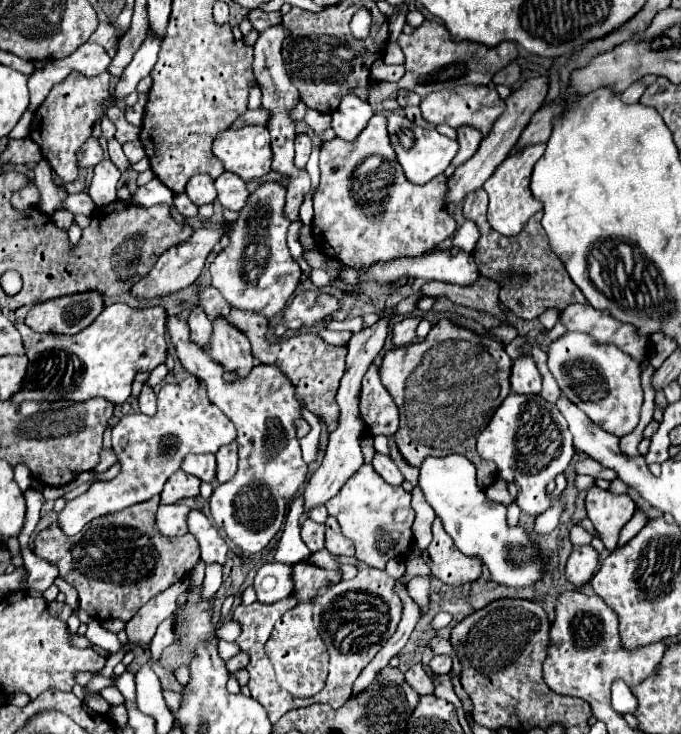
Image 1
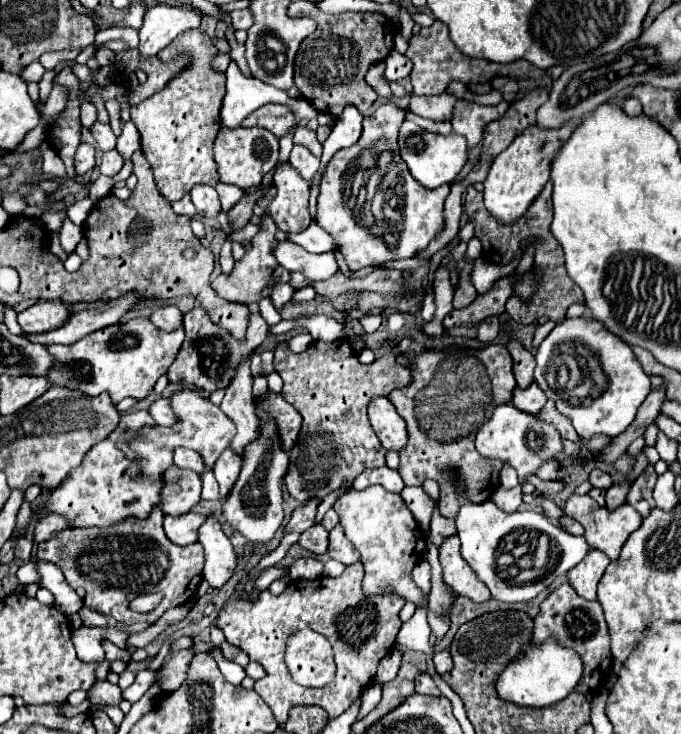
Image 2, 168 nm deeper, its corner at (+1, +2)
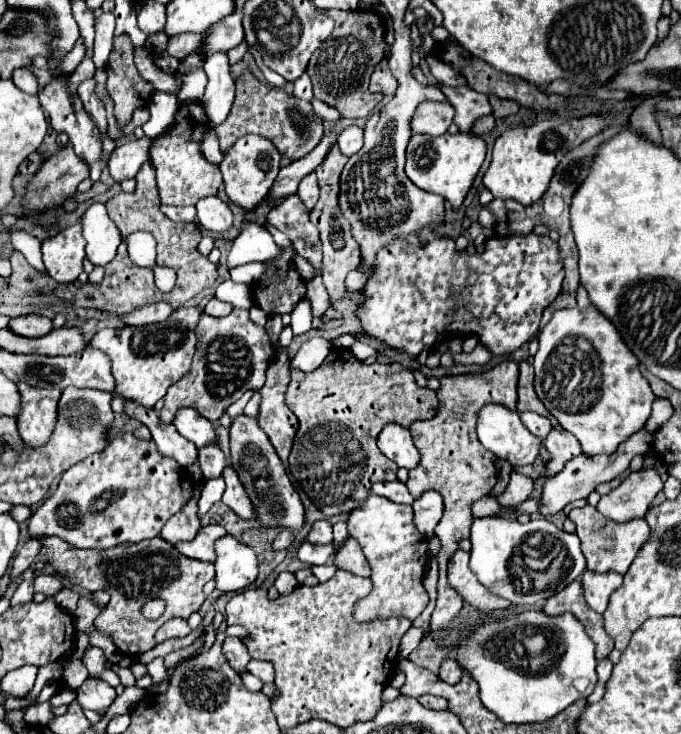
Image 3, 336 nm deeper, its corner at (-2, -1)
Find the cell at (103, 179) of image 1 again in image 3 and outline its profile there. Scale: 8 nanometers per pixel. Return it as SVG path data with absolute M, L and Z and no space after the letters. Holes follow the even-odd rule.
M140 138L140 140L130 140L114 148L108 168L110 174L116 182L122 182L126 178L134 178L140 166L148 160L148 150L152 146L152 138Z

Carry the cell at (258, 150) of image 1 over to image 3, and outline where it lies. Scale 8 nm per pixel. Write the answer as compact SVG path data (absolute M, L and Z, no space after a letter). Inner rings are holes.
M252 134L240 138L220 164L220 172L224 176L224 186L230 202L244 210L254 210L268 198L270 188L278 176L278 170L280 170L280 152L276 150L276 146L272 146L272 142L268 142L266 138Z

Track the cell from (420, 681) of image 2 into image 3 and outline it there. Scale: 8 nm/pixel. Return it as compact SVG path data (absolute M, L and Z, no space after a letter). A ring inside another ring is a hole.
M420 696L418 698L422 706L426 708L432 708L432 710L446 710L446 700L444 698L438 698L438 696Z

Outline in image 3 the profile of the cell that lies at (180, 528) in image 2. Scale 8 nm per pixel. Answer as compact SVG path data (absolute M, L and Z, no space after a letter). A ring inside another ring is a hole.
M204 526L204 528L200 528L200 534L192 542L180 542L180 546L176 546L176 550L186 558L214 562L216 560L214 542L222 536L226 536L226 530L222 526Z

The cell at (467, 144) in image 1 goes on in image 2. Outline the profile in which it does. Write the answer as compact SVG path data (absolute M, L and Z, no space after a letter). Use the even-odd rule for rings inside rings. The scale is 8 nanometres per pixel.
M459 99L453 119L451 119L453 131L457 135L465 135L467 147L475 147L477 143L483 141L483 131L487 127L487 123L501 119L505 115L507 107L509 107L509 103L505 103L505 101L501 101L499 105L487 107L487 105Z

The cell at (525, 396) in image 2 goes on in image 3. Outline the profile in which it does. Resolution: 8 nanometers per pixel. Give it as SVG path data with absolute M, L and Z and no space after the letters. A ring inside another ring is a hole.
M528 412L528 414L520 414L520 418L522 418L522 424L524 424L534 436L538 436L540 440L546 440L548 432L552 430L552 428L550 428L550 420L544 418L544 416L540 416L540 414Z

